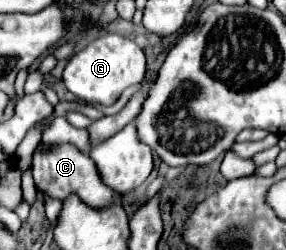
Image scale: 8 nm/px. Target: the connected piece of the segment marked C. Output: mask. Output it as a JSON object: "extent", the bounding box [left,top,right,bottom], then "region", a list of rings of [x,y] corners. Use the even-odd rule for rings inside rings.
{"extent":[32,142,120,208],"region":[[[40,142],[38,148],[34,150],[32,174],[34,174],[36,188],[58,200],[64,200],[72,192],[76,192],[92,208],[102,208],[110,202],[120,200],[120,196],[114,190],[110,190],[102,184],[98,170],[94,168],[94,162],[90,160],[90,156],[80,152],[74,144],[44,144],[44,142]]]}

